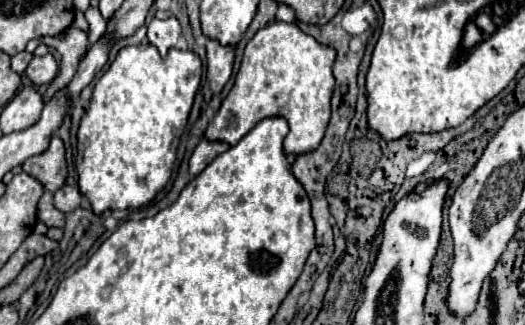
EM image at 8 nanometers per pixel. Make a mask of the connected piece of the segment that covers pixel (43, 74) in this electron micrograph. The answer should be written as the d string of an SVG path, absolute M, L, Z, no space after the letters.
M52 54L34 56L24 74L28 76L28 80L30 80L34 86L44 86L44 84L50 84L50 82L56 78L56 74L58 74L58 64L56 64L56 60L54 60Z

